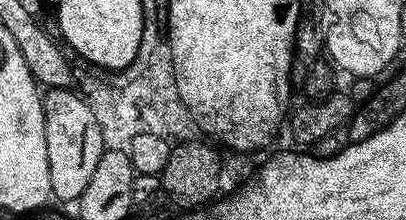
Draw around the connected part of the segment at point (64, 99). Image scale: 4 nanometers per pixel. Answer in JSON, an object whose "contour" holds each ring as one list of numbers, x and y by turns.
{"contour":[[52,89,43,96,46,157,50,161,50,185,58,200,79,200,90,185,90,177,98,165,98,157,106,149,102,129,95,120,93,104,88,103,75,90]]}

